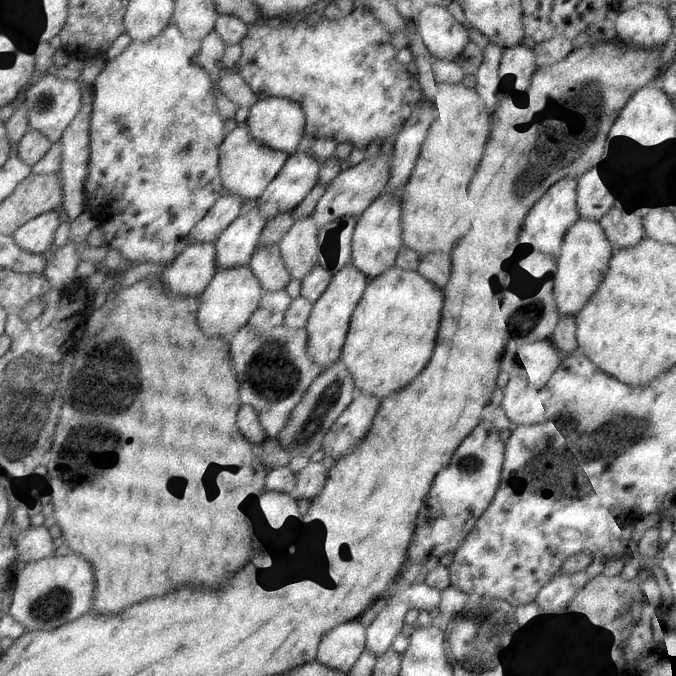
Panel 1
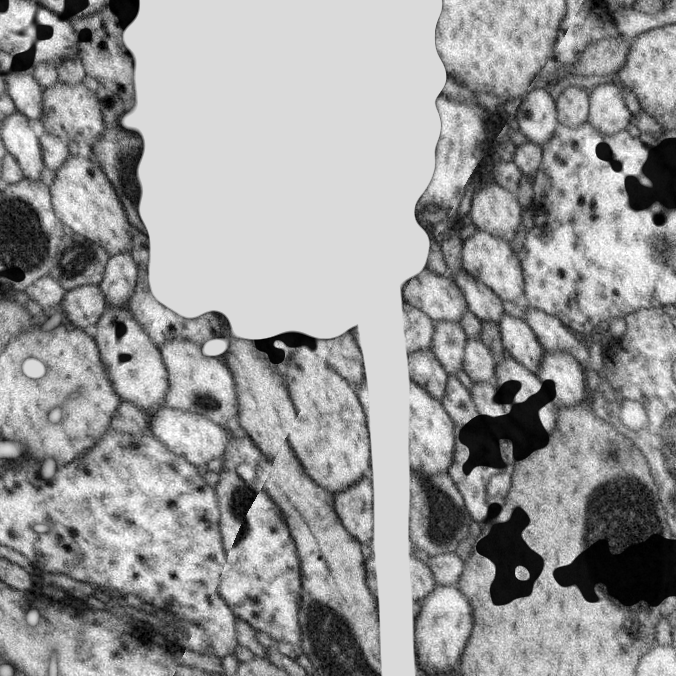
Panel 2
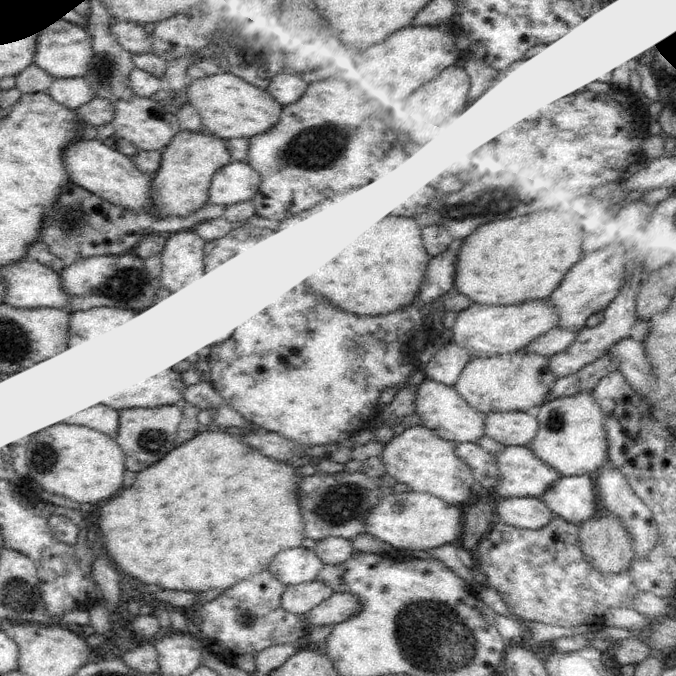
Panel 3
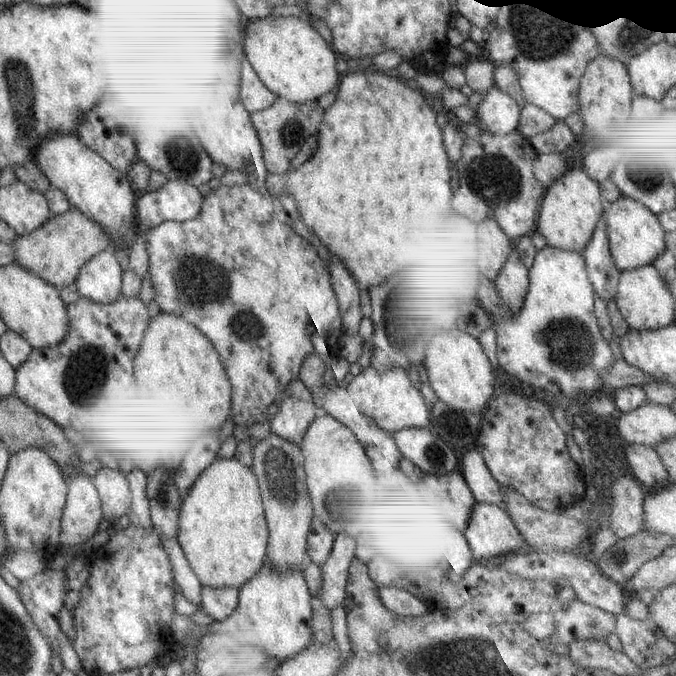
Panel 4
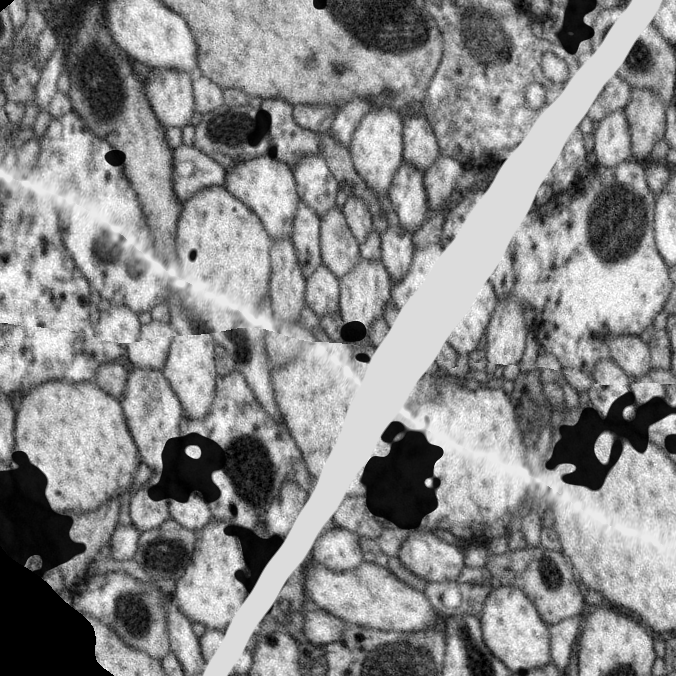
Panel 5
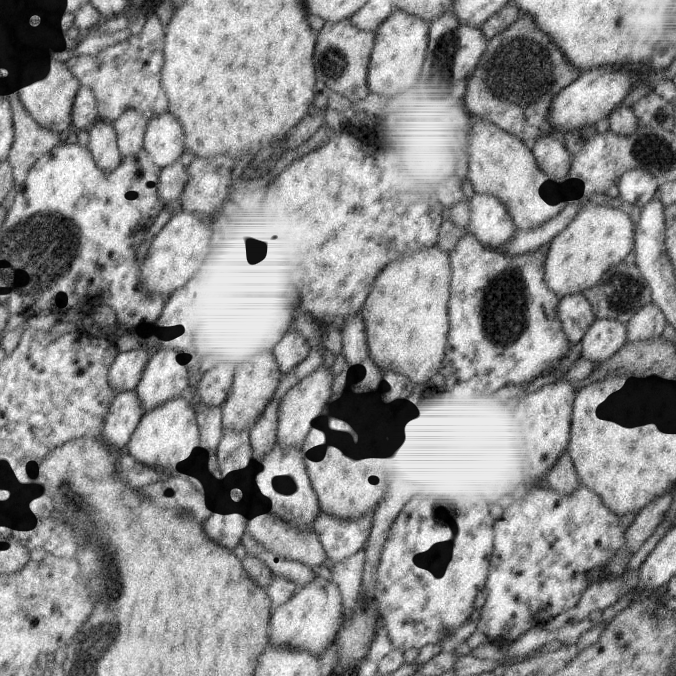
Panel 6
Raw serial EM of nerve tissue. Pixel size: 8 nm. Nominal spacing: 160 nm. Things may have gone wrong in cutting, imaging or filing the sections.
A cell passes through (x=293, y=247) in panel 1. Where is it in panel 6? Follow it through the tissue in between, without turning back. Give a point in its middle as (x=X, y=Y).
(x=254, y=381)

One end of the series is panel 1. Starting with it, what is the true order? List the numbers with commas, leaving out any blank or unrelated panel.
1, 2, 5, 6, 3, 4

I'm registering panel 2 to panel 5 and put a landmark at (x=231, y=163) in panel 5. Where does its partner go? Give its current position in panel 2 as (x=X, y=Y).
(x=417, y=504)

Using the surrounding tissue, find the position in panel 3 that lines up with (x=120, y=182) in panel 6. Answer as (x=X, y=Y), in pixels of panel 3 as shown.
(x=342, y=591)

